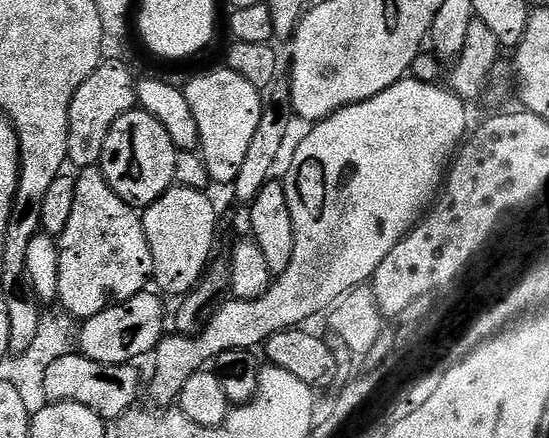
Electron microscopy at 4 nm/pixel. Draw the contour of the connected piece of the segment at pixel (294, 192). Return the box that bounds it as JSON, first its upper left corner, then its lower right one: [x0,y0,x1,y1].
[147,78,470,410]

